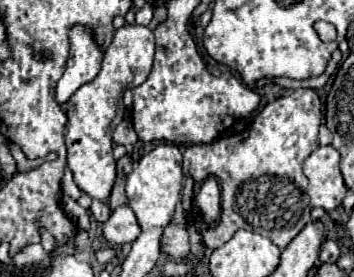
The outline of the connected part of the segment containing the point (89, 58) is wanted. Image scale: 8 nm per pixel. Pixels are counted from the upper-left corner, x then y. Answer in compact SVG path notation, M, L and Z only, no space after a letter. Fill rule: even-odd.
M72 27L70 59L64 75L56 85L56 103L64 105L82 85L94 81L100 71L102 51L98 51L86 27Z

